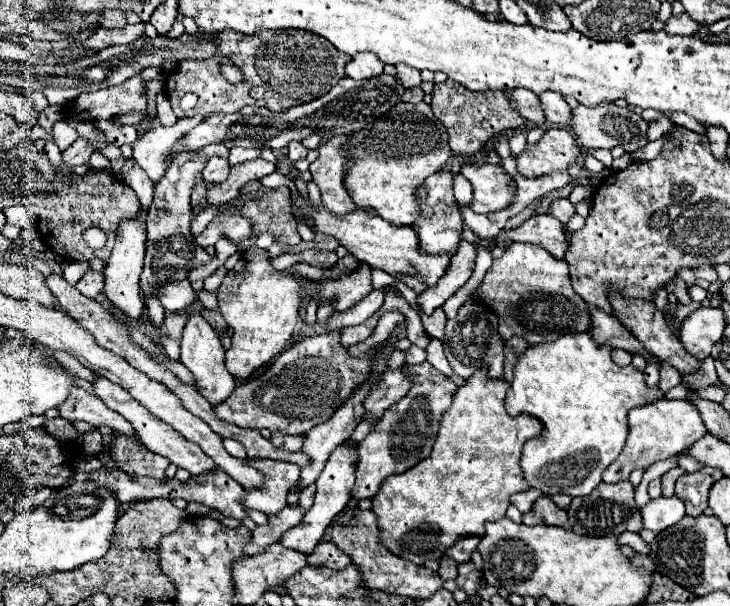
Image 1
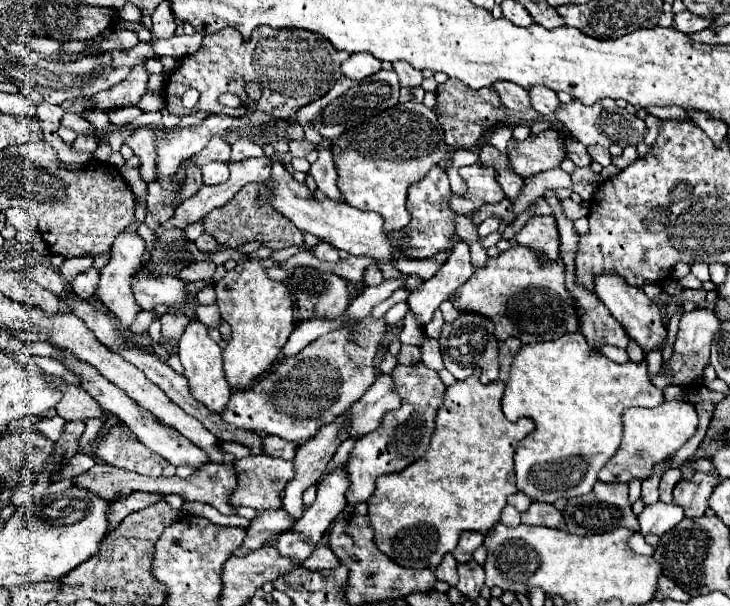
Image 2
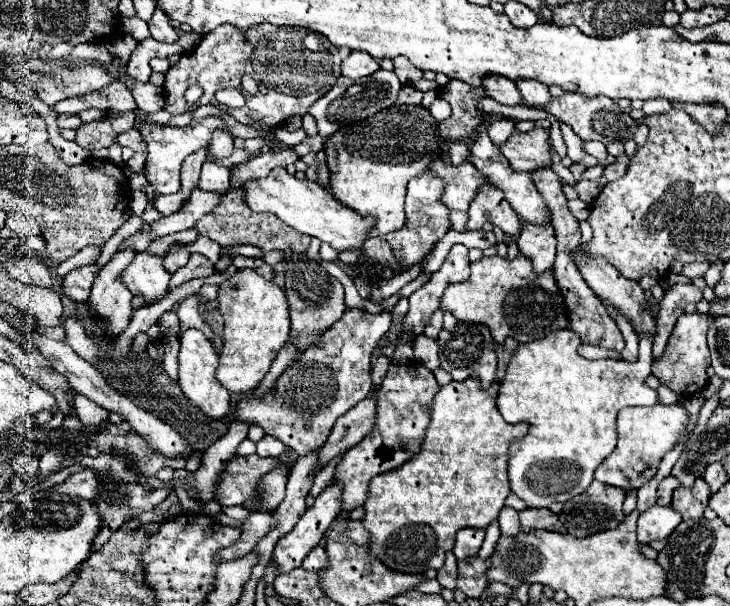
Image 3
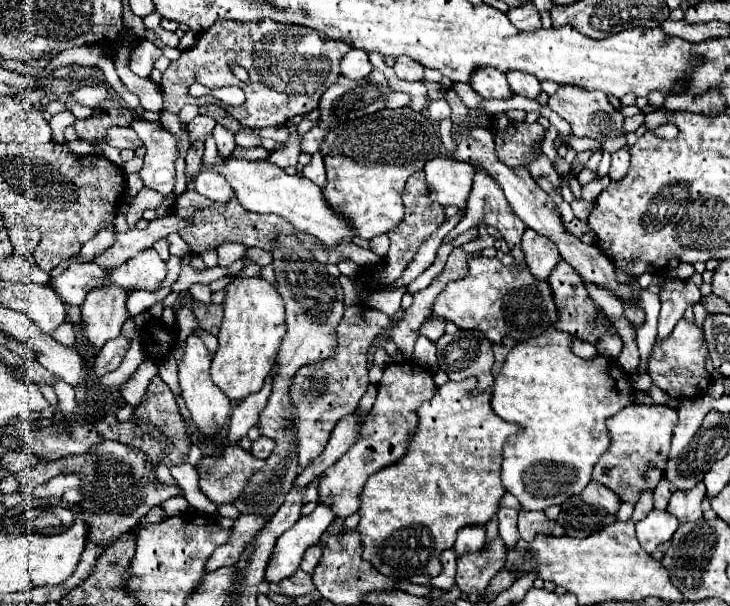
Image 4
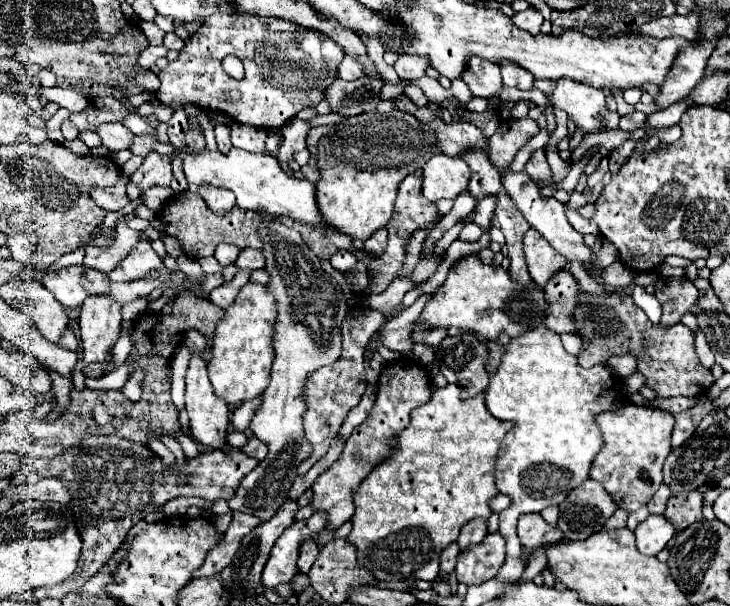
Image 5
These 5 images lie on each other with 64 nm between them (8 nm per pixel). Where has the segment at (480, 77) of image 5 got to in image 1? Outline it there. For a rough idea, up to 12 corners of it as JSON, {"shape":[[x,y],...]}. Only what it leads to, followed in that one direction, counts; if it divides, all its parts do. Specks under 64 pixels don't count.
{"shape":[[524,88],[506,92],[522,118],[544,126],[540,100]]}

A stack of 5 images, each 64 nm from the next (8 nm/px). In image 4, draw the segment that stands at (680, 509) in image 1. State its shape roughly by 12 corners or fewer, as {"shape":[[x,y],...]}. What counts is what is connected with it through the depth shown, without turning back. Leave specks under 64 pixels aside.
{"shape":[[652,510],[636,524],[644,552],[652,554],[668,542],[678,520]]}

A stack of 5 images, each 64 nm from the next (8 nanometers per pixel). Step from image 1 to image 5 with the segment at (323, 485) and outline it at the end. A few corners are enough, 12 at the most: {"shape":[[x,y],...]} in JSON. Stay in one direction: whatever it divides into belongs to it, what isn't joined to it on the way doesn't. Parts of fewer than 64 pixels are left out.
{"shape":[[326,514],[292,524],[276,540],[262,584],[274,590],[296,576],[302,538],[324,530]]}

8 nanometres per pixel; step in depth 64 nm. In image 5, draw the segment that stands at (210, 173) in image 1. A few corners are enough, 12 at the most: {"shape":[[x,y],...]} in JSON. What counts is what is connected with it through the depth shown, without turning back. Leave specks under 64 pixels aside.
{"shape":[[200,186],[200,196],[214,214],[236,204],[230,190]]}

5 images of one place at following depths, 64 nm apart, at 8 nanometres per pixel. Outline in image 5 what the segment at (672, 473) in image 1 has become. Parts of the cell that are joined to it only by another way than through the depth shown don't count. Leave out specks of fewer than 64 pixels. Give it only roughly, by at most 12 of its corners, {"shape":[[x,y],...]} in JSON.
{"shape":[[662,484],[648,502],[650,514],[664,514],[666,502],[672,496],[670,488]]}

